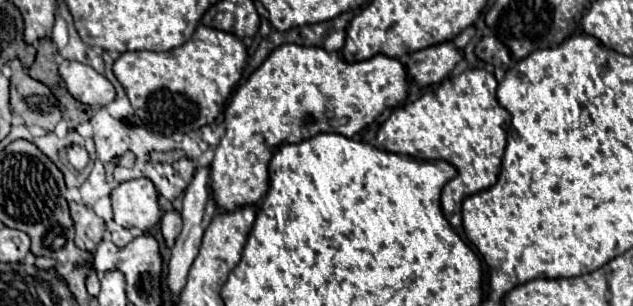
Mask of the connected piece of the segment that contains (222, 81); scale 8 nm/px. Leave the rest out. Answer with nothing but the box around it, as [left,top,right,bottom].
[113,25,247,137]

